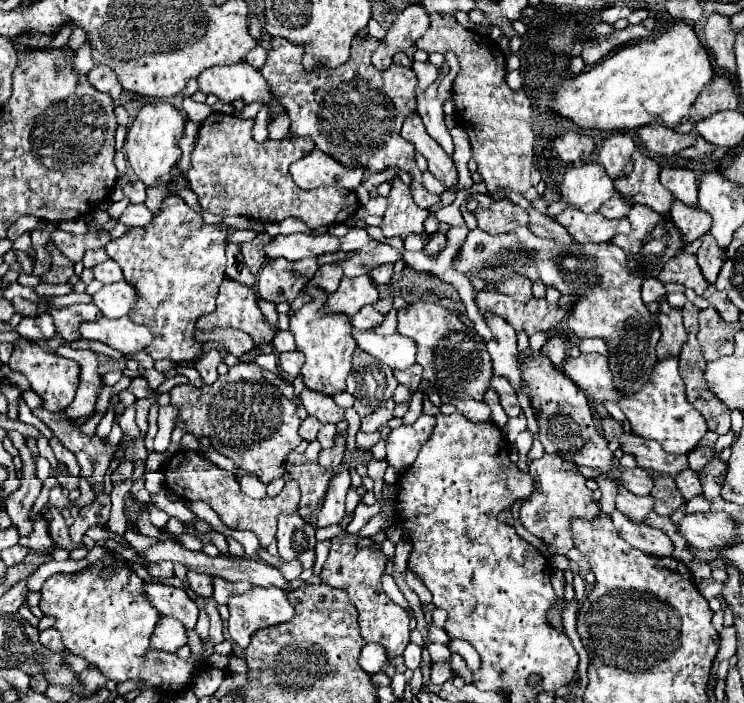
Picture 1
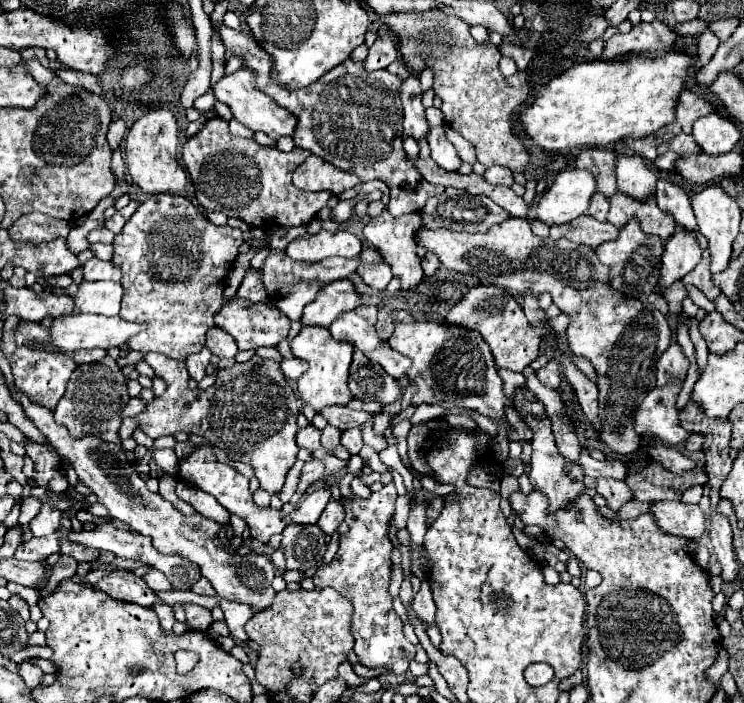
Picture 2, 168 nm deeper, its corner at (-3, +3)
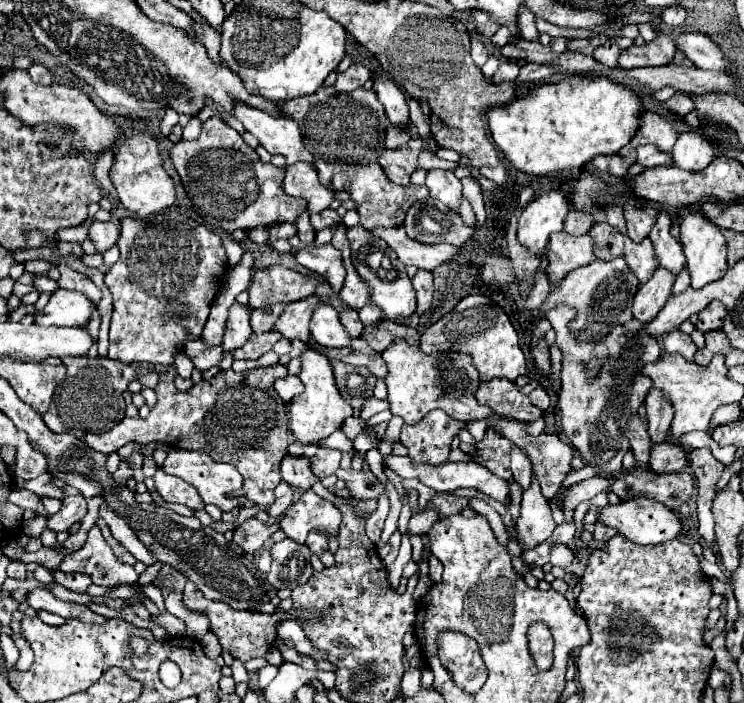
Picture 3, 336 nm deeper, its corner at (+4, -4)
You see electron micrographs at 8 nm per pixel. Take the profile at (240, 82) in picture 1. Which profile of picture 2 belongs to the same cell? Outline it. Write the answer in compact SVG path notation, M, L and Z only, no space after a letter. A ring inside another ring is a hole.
M241 67L239 71L235 71L231 75L223 75L211 89L213 89L213 95L219 101L223 101L223 103L227 103L231 107L235 119L239 119L245 127L249 127L253 131L261 131L261 133L269 135L271 139L275 139L275 141L279 137L283 137L283 135L293 135L295 117L287 109L279 107L273 101L273 97L267 97L263 91L259 91L255 87L255 73L251 69Z

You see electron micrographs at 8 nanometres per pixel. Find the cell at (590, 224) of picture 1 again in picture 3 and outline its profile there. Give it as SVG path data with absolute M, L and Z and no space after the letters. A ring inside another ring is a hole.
M564 232L552 234L548 244L548 282L550 286L558 286L564 276L578 268L586 266L594 260L592 256L592 238L584 236L568 236Z

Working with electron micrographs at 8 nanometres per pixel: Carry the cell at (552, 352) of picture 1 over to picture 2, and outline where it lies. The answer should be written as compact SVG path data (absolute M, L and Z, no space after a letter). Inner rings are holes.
M549 361L543 369L539 369L537 371L537 377L539 377L539 381L543 383L543 385L549 385L549 387L553 387L553 389L557 389L559 387L559 363L557 361Z

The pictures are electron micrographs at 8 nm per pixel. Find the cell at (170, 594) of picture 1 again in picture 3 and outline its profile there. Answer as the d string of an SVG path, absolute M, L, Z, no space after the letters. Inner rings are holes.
M56 570L52 572L54 576L54 582L72 590L72 592L84 592L88 586L90 586L90 580L88 576L80 576L80 574L64 574L62 570Z

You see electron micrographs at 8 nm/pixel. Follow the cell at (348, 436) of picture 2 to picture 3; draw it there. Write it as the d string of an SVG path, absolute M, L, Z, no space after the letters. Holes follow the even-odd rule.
M320 446L318 452L314 456L310 456L310 470L316 478L326 478L330 474L336 472L336 468L340 466L340 458L342 458L342 452L340 450L332 450L332 448L326 448L326 446Z

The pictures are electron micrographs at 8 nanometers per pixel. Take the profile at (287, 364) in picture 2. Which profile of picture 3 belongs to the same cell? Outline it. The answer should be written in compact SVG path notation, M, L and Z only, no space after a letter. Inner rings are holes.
M286 376L286 378L282 378L282 380L276 380L274 388L276 388L276 392L280 394L280 398L282 398L286 404L290 404L296 396L300 396L300 394L304 392L304 384L300 382L298 376Z

